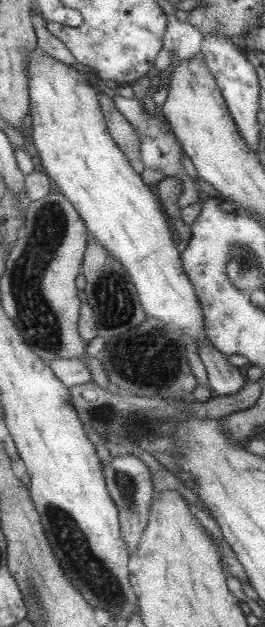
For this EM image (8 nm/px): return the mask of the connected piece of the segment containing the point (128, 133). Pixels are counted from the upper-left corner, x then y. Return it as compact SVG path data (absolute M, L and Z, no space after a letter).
M98 91L98 103L103 113L105 126L115 145L123 152L135 173L141 175L143 163L139 157L139 137L135 128L127 123L127 119L115 108L112 98Z

